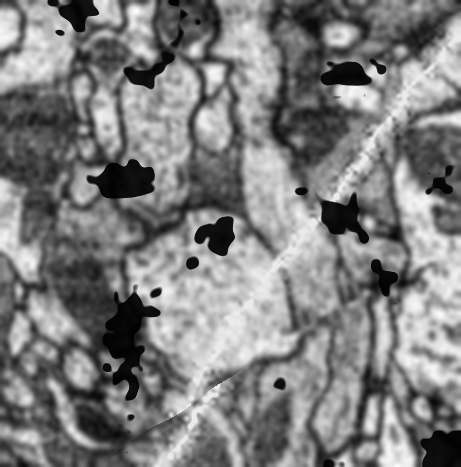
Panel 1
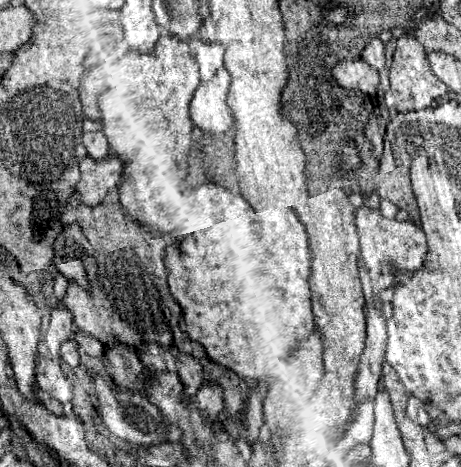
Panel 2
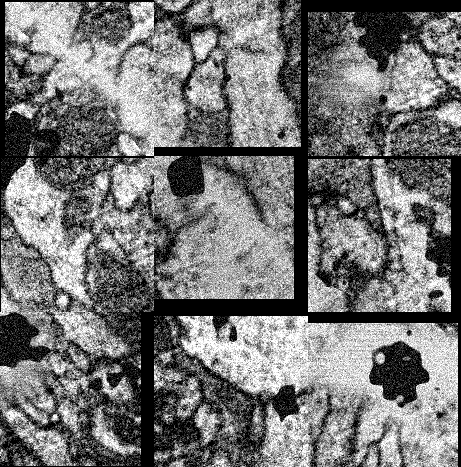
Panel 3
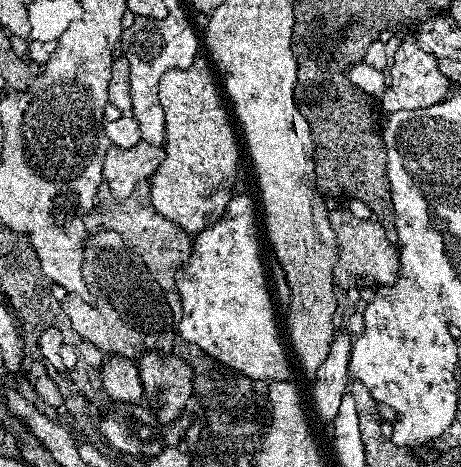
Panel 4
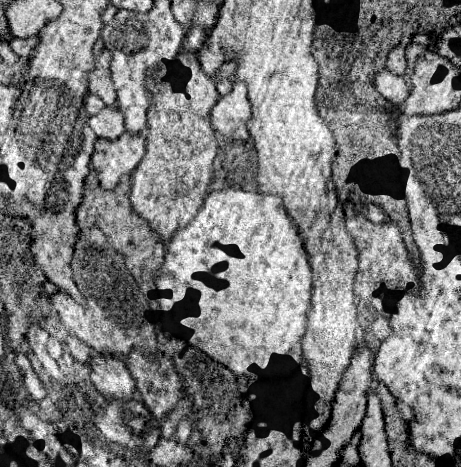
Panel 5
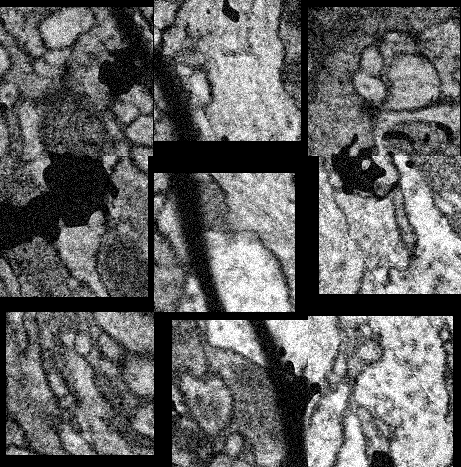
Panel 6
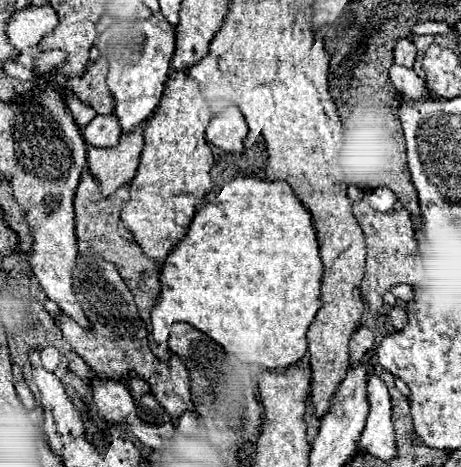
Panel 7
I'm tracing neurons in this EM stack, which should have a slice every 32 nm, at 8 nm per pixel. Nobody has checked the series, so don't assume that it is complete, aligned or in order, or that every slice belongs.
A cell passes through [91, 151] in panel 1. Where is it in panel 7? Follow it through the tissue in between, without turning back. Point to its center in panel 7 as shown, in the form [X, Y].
[103, 132]

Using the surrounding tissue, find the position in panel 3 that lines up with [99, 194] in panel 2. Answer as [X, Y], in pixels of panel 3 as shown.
[130, 199]

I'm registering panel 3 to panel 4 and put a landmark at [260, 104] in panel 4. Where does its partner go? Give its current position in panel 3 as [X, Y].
[253, 57]

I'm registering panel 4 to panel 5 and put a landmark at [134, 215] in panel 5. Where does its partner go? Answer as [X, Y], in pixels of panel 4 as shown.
[157, 219]

